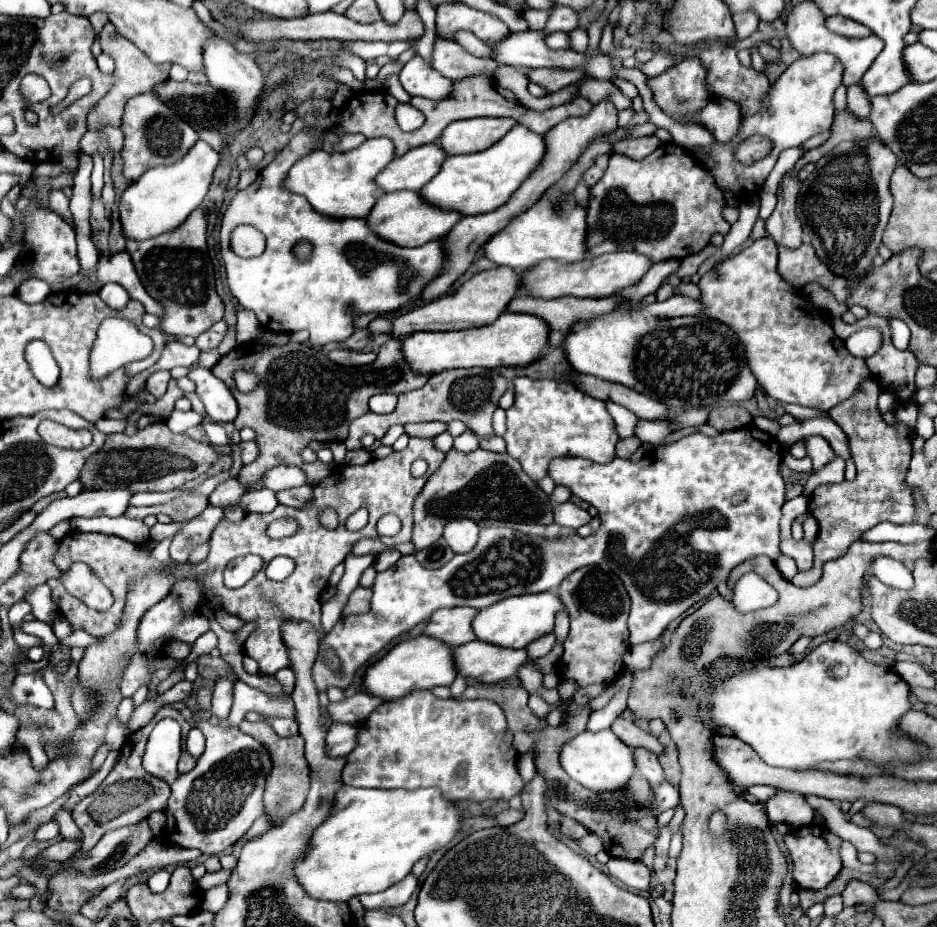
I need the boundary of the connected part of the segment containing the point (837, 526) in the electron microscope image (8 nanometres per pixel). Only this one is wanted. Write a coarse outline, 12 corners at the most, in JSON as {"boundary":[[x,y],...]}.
{"boundary":[[876,380],[828,412],[858,474],[818,486],[814,566],[820,580],[860,534],[916,522],[906,484],[914,432],[888,426]]}

